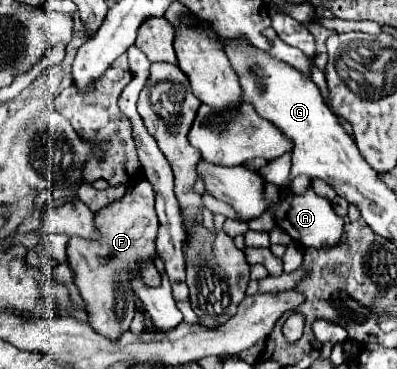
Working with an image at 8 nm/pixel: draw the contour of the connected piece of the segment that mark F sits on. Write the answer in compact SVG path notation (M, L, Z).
M146 179L130 183L122 199L94 213L98 237L68 239L68 265L74 271L74 285L80 289L82 299L88 305L90 327L108 339L118 339L122 331L130 329L130 321L136 313L136 293L132 289L132 277L140 277L142 265L152 263L156 257L156 229L158 219L154 211L154 191Z

